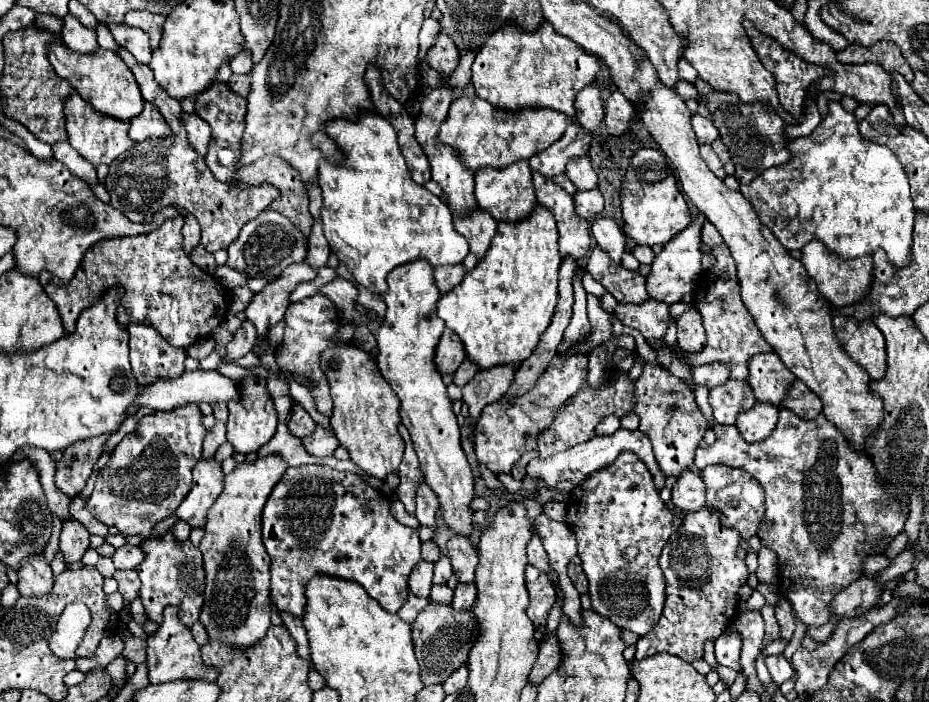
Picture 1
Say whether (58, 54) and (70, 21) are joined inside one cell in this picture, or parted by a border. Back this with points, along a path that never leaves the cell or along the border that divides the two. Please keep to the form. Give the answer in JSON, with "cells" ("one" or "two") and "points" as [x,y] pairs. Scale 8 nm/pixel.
{"cells":"two","points":[[61,42],[64,42],[70,49],[72,49],[72,51],[81,54],[97,53],[101,48]]}

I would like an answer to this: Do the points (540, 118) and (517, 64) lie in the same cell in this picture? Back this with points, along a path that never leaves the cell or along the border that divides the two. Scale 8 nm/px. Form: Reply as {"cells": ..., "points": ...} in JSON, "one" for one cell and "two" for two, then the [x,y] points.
{"cells":"two","points":[[476,96],[485,99],[492,107],[502,111],[518,112],[524,111],[524,109],[553,109],[568,117],[571,124]]}

